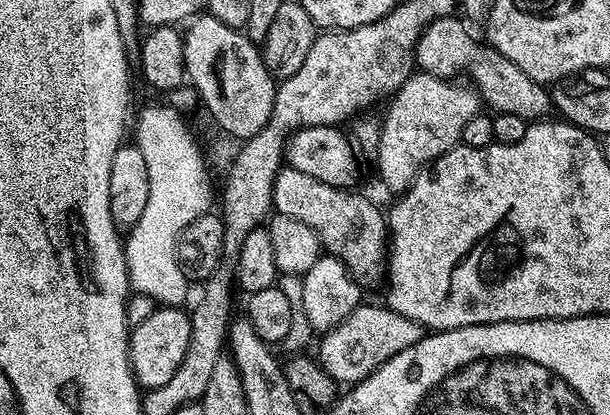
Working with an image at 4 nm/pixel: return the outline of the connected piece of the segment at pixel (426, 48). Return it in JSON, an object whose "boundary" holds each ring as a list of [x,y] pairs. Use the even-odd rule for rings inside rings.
{"boundary":[[[442,24],[426,29],[415,48],[415,62],[420,63],[425,72],[437,75],[449,81],[457,78],[456,71],[467,67],[476,67],[475,86],[482,92],[483,98],[492,105],[493,112],[501,115],[517,115],[529,121],[540,121],[552,107],[552,99],[541,84],[535,83],[518,65],[514,65],[506,56],[495,49],[483,47],[472,36],[473,28],[469,24]]]}

